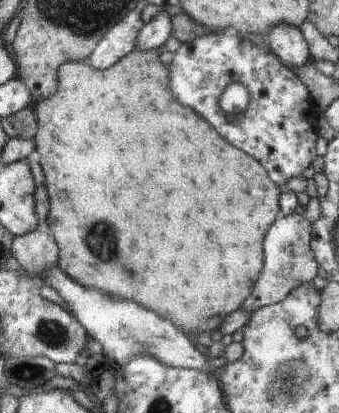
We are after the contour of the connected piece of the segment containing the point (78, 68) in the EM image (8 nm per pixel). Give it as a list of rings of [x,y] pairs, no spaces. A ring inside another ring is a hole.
[[[136,48],[127,57],[123,57],[118,63],[110,66],[108,70],[96,70],[86,60],[70,61],[59,66],[58,78],[58,92],[51,97],[39,99],[33,107],[38,124],[38,131],[34,139],[35,150],[40,154],[40,165],[44,172],[49,198],[50,208],[46,222],[59,246],[58,268],[84,288],[96,288],[118,300],[132,300],[140,304],[142,308],[156,312],[158,316],[162,316],[162,319],[178,326],[185,334],[189,335],[197,331],[212,332],[220,328],[226,316],[241,309],[243,303],[251,297],[255,284],[263,272],[262,238],[268,226],[274,223],[278,210],[280,210],[278,208],[278,196],[280,196],[278,186],[272,182],[262,163],[228,143],[192,108],[182,106],[174,100],[171,91],[171,70],[160,62],[157,50],[144,52]],[[170,264],[174,266],[174,270],[166,268]],[[178,302],[196,302],[196,304],[192,308],[178,308]]]

